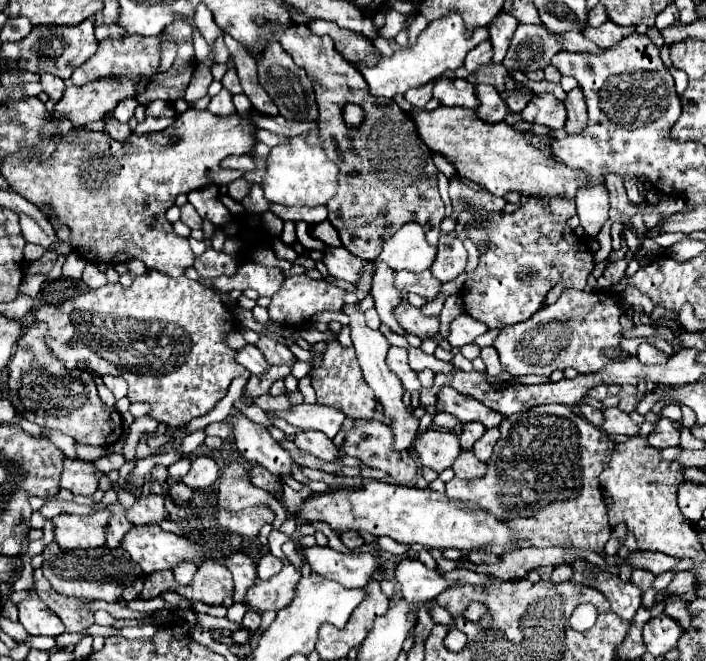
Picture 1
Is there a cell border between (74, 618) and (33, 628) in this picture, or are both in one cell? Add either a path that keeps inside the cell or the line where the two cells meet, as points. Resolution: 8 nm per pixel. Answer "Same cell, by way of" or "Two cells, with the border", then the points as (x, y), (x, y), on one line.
Two cells, with the border (34, 585), (37, 589), (37, 596), (39, 596), (40, 599), (43, 599), (44, 603), (48, 605), (49, 610), (52, 610), (61, 619), (64, 630)

